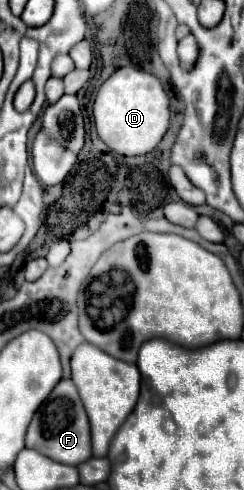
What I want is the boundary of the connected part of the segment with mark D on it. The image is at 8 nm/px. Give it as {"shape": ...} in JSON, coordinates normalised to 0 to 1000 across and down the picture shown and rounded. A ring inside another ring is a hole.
{"shape":[[[549,135],[484,139],[402,184],[385,204],[385,249],[410,286],[500,318],[574,318],[639,302],[697,253],[689,192],[664,167]]]}

